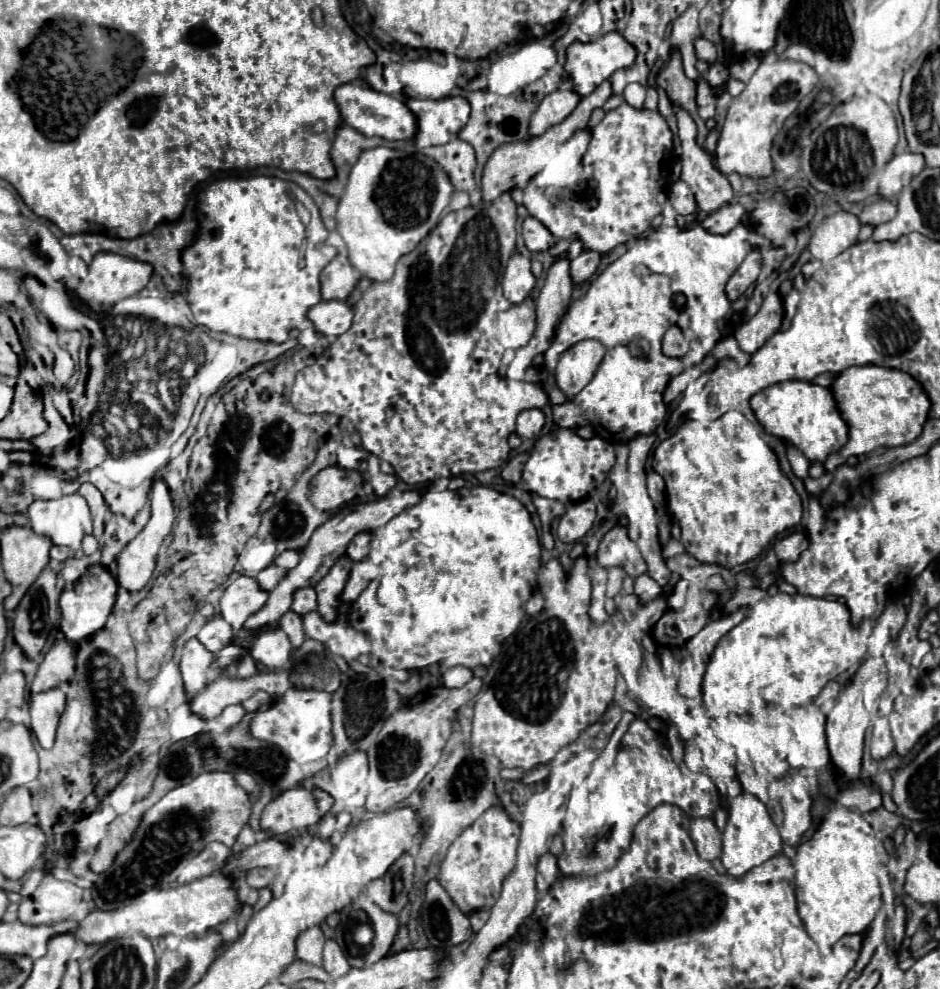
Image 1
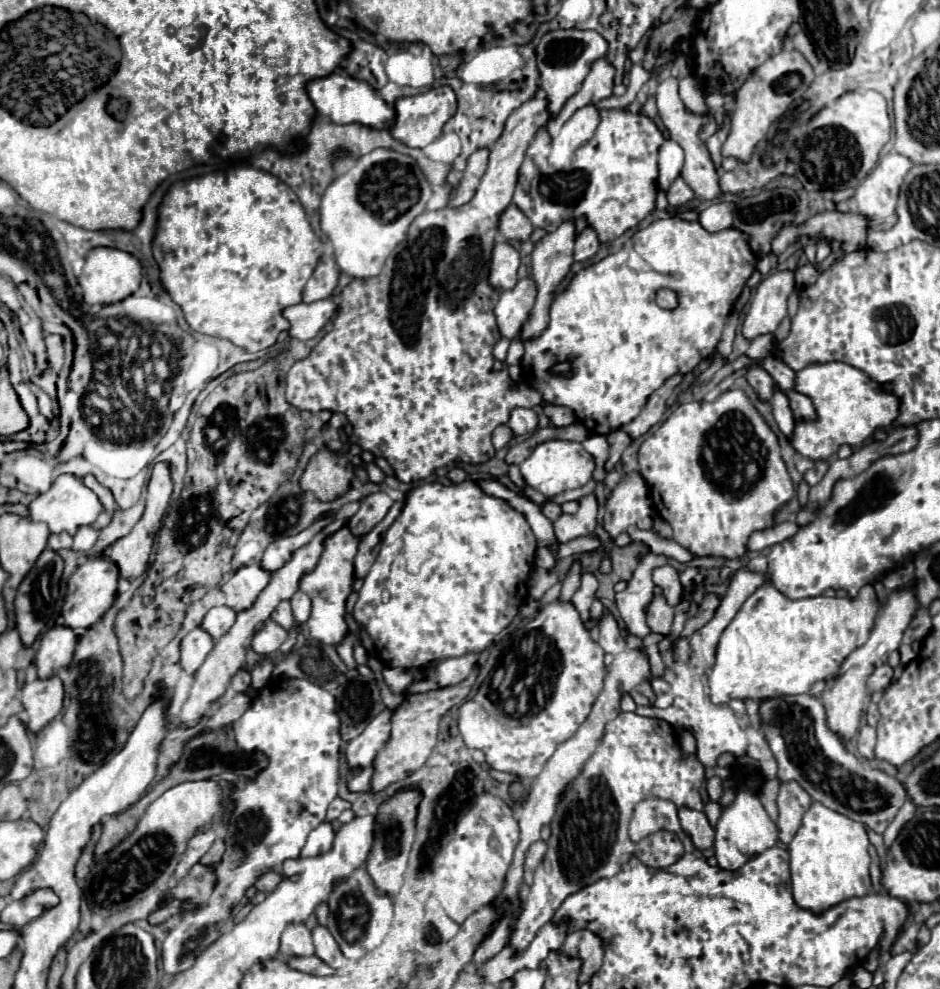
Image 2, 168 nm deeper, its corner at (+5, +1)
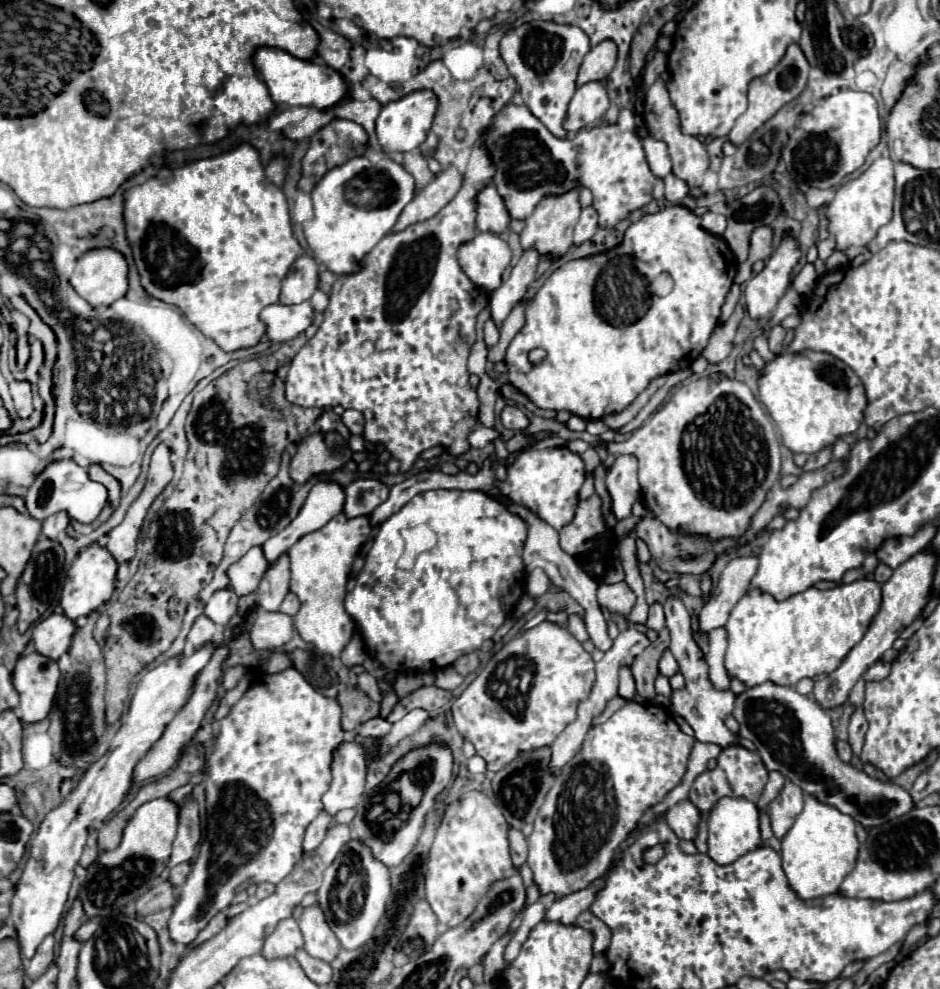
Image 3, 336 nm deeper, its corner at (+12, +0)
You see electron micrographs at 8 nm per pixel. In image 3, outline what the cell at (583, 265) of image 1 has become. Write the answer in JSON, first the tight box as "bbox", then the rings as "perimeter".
{"bbox":[573,207,599,245],"perimeter":[[[591,207],[583,209],[583,211],[581,211],[581,217],[579,217],[579,221],[577,221],[577,227],[575,227],[573,245],[581,245],[581,243],[589,241],[589,239],[595,235],[597,227],[599,227],[599,225],[597,225],[597,213],[595,213]]]}

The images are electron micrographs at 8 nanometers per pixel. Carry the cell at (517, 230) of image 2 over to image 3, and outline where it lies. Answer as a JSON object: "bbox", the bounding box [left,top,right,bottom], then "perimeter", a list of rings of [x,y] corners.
{"bbox":[477,187,511,233],"perimeter":[[[487,187],[477,197],[477,229],[491,231],[491,233],[503,233],[509,229],[511,217],[507,215],[503,199],[499,199],[499,193],[495,187]]]}

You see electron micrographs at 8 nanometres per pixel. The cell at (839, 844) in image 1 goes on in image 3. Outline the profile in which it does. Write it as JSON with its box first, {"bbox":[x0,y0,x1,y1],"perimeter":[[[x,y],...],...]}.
{"bbox":[781,795,859,899],"perimeter":[[[807,795],[803,811],[781,841],[781,862],[791,889],[801,899],[817,899],[839,891],[839,883],[855,869],[859,841],[855,821],[835,807]]]}

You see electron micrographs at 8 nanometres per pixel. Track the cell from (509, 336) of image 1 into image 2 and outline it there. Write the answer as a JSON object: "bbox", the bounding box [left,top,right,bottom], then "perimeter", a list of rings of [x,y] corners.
{"bbox":[494,276,536,338],"perimeter":[[[526,276],[518,280],[518,284],[510,290],[500,292],[500,300],[494,308],[500,334],[504,338],[514,338],[520,330],[526,318],[530,316],[530,310],[536,300],[536,282],[532,276]]]}

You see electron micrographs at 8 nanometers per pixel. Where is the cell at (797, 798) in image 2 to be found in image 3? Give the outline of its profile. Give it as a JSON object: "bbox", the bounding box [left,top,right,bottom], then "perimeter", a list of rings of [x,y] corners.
{"bbox":[769,781,803,839],"perimeter":[[[785,781],[783,791],[771,801],[769,805],[769,817],[771,817],[771,827],[773,835],[777,839],[783,839],[785,833],[791,829],[795,817],[803,809],[803,791],[795,787],[791,781]]]}

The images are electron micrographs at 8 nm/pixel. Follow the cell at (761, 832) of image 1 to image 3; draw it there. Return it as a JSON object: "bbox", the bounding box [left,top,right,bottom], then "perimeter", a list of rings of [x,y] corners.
{"bbox":[709,797,763,865],"perimeter":[[[739,797],[721,799],[709,813],[709,857],[717,865],[731,865],[745,853],[763,845],[759,833],[759,809],[755,803]]]}

